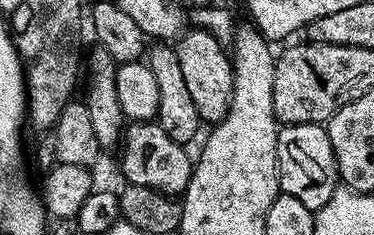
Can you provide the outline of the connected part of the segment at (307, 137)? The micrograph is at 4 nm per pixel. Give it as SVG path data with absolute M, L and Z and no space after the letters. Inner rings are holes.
M319 122L280 126L278 168L281 191L294 196L294 200L306 204L306 208L314 212L321 210L326 200L330 200L330 196L334 196L334 192L338 189L334 148L330 148L328 131Z

